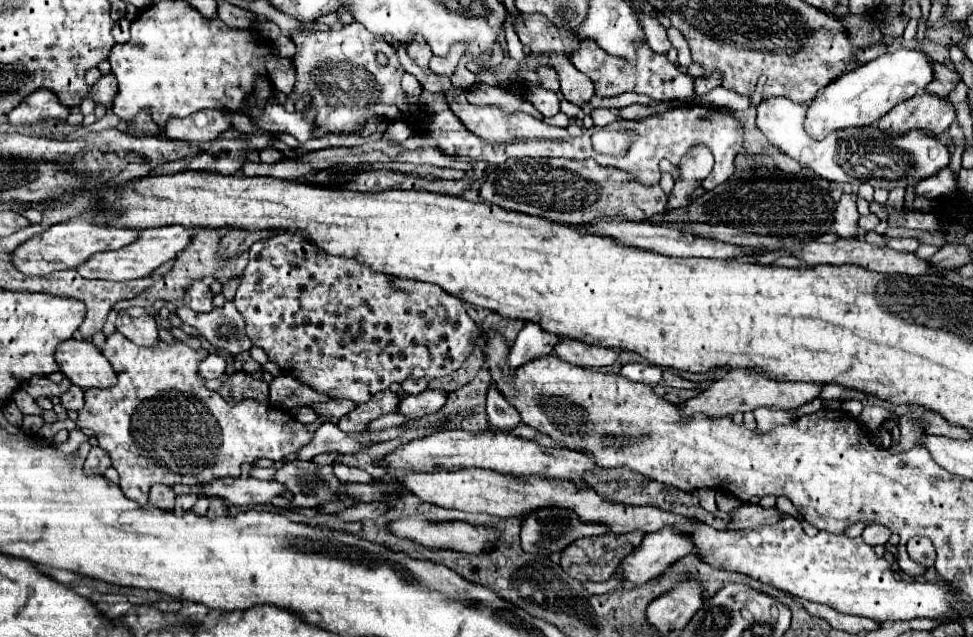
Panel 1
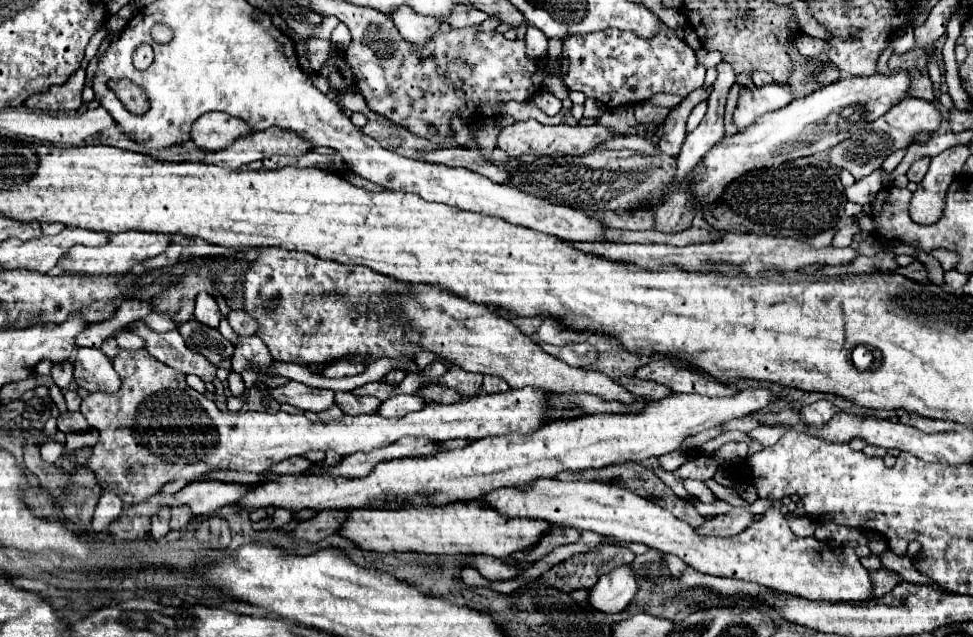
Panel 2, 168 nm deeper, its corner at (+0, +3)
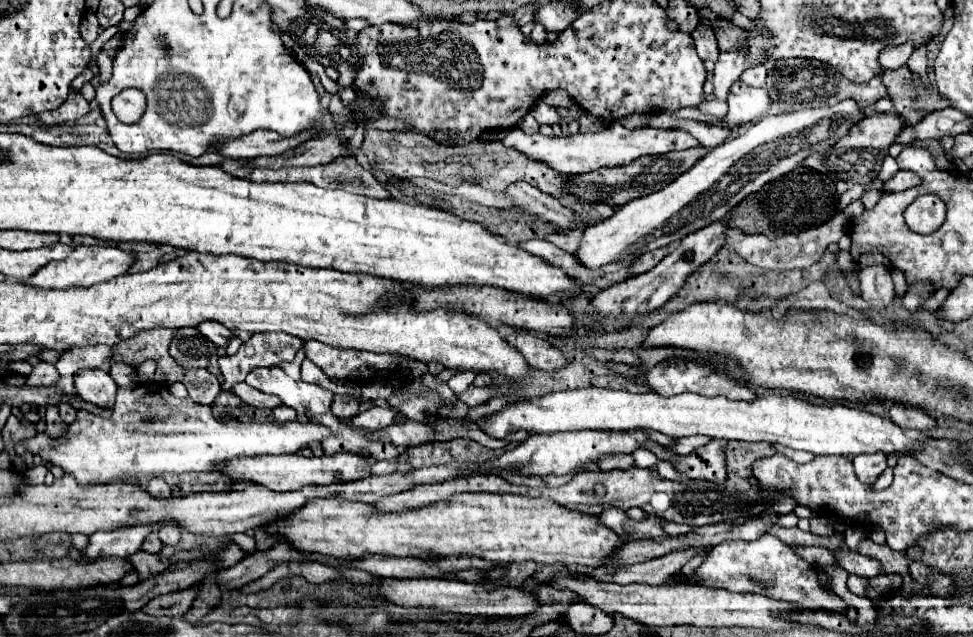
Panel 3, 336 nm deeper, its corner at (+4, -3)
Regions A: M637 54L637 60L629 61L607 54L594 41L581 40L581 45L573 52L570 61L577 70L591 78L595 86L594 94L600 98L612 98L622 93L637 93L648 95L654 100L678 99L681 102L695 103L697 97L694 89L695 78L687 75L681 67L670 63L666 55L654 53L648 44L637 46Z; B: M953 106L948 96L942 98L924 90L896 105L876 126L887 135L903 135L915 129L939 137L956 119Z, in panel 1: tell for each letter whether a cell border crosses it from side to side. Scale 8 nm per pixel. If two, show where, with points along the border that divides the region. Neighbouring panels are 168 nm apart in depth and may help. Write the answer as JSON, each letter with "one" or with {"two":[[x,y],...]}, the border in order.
{"A":"one","B":"one"}

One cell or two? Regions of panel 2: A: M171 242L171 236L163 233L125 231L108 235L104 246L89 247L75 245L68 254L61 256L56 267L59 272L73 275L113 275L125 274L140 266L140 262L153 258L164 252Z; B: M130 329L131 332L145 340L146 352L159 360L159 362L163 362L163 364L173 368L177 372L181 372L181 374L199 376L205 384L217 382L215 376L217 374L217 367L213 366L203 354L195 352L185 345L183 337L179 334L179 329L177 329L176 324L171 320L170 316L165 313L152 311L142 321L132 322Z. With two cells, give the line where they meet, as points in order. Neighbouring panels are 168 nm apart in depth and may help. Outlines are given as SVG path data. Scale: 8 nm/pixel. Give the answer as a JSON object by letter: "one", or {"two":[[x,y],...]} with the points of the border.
{"A":"one","B":{"two":[[141,322],[152,331],[159,333],[176,328]]}}

